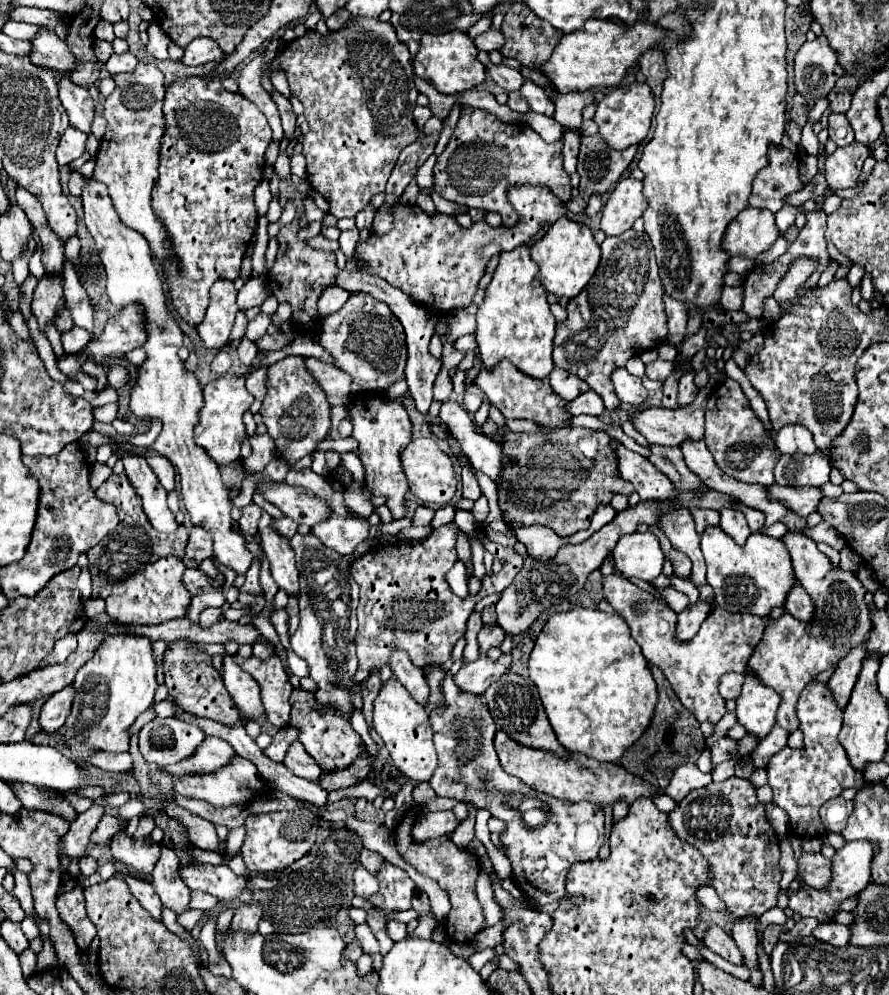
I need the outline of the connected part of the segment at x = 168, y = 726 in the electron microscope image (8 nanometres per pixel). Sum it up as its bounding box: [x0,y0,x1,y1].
[138,718,206,766]

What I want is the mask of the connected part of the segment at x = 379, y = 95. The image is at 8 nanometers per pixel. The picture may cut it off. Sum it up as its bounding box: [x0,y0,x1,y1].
[270,16,418,218]

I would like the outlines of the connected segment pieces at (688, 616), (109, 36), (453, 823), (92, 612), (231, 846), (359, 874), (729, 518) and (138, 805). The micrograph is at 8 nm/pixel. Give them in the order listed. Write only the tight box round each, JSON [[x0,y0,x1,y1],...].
[[676,600,712,642],[94,20,114,42],[414,810,460,840],[84,598,104,618],[226,828,244,858],[354,866,378,898],[720,508,750,544],[119,793,143,820]]

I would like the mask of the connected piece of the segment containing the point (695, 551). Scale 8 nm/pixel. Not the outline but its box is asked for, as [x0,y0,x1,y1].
[658,508,708,586]

